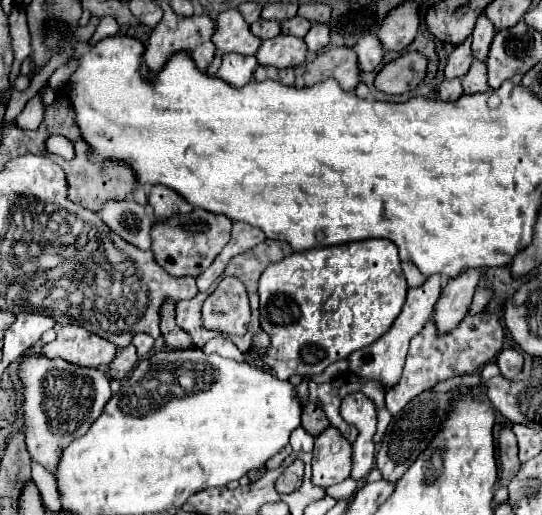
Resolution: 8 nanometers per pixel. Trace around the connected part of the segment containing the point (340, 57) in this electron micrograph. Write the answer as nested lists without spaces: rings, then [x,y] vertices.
[[[335,48],[317,56],[303,74],[305,86],[315,86],[327,78],[335,78],[345,92],[353,92],[359,82],[357,56],[349,48]]]

